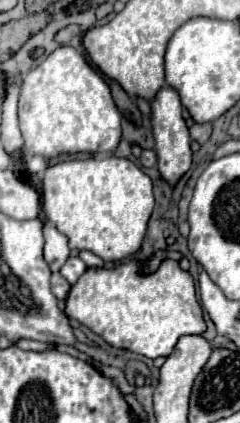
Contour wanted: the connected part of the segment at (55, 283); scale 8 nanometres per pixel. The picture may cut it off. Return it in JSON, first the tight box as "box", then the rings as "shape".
{"box":[52,272,70,300],"shape":[[[54,272],[54,274],[52,274],[52,292],[54,292],[54,296],[56,296],[58,300],[66,300],[66,296],[68,296],[68,292],[70,292],[70,284],[62,278],[60,272]]]}

